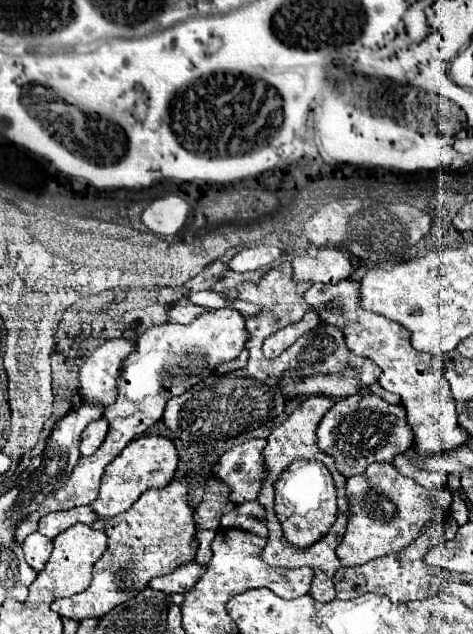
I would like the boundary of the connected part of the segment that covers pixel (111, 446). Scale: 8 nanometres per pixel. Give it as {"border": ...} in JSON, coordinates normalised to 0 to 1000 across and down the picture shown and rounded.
{"border":[[[497,487],[438,491],[400,513],[345,509],[311,519],[285,535],[285,554],[260,569],[256,595],[247,598],[247,632],[222,642],[222,661],[230,664],[230,683],[201,718],[171,721],[154,737],[146,759],[116,778],[108,778],[74,809],[57,812],[36,831],[36,853],[44,856],[61,841],[78,838],[78,825],[91,812],[133,803],[154,803],[167,797],[188,797],[209,778],[209,759],[222,737],[285,692],[285,686],[315,677],[345,655],[349,636],[391,620],[404,607],[433,598],[471,569],[484,569],[510,557],[526,525],[518,519],[518,503]]]}

